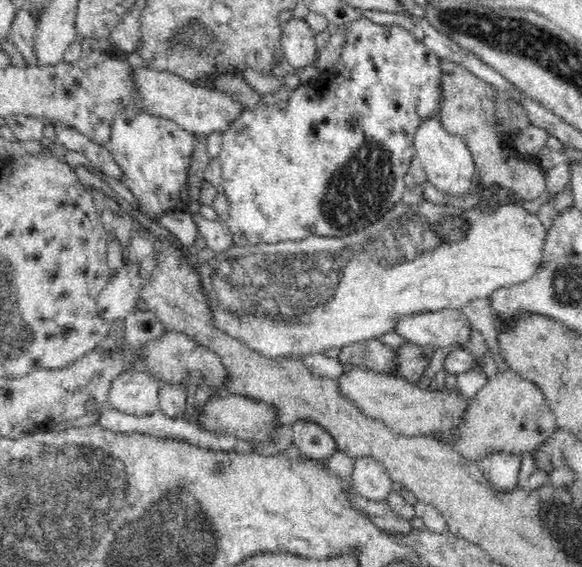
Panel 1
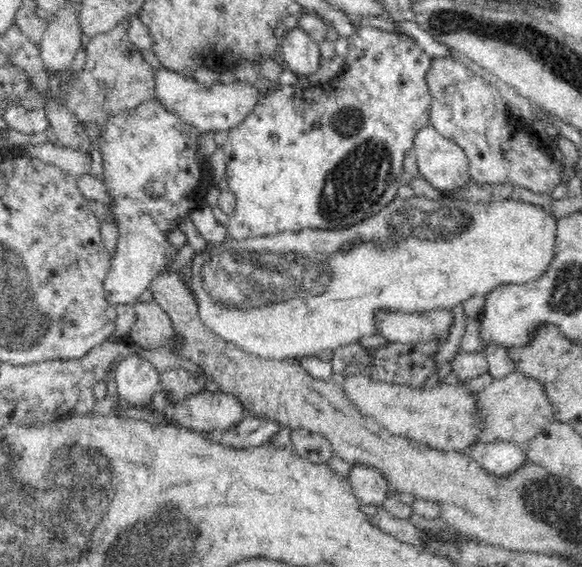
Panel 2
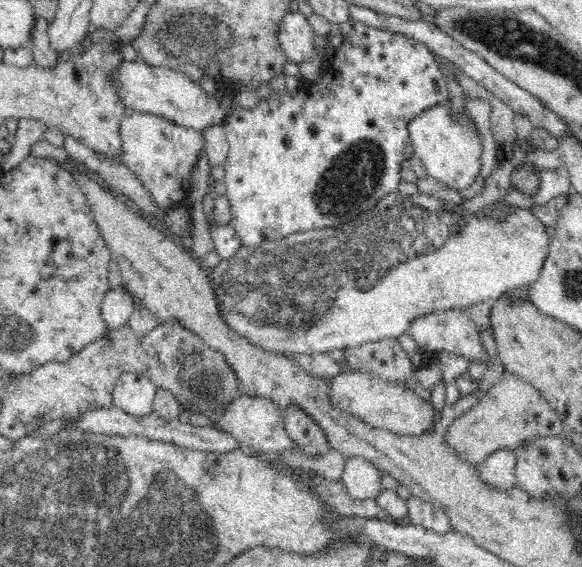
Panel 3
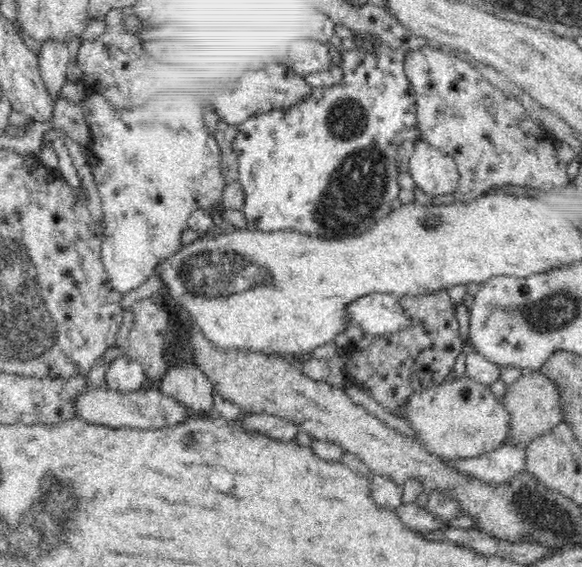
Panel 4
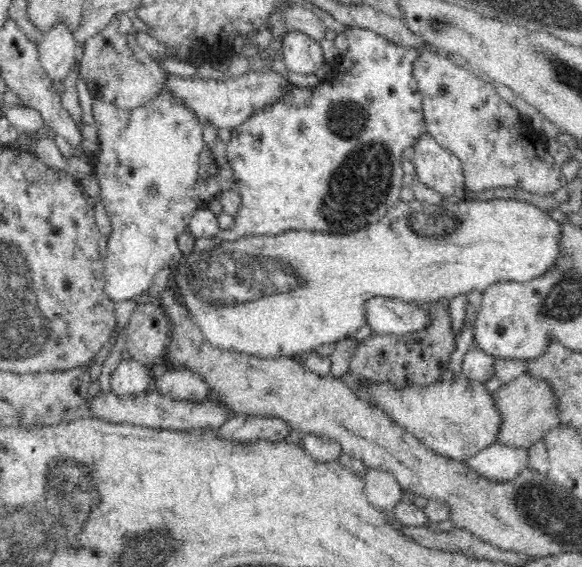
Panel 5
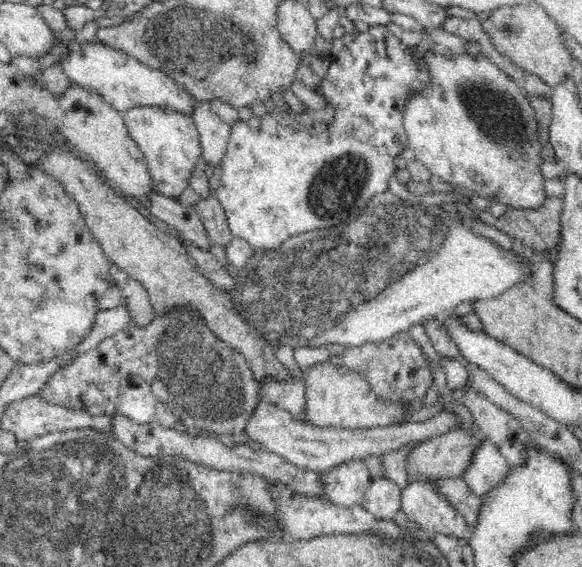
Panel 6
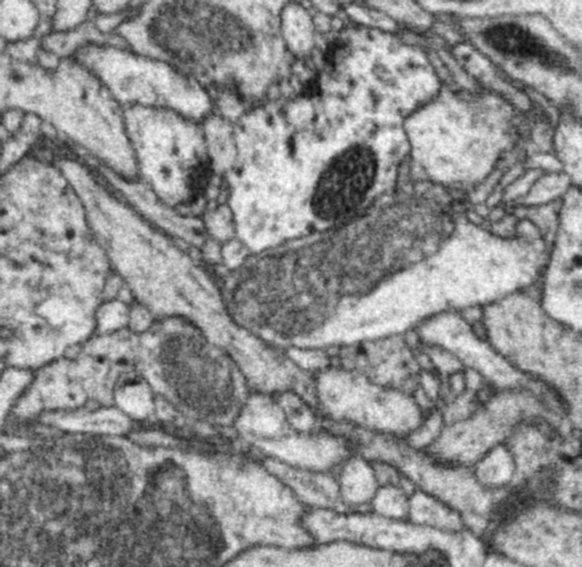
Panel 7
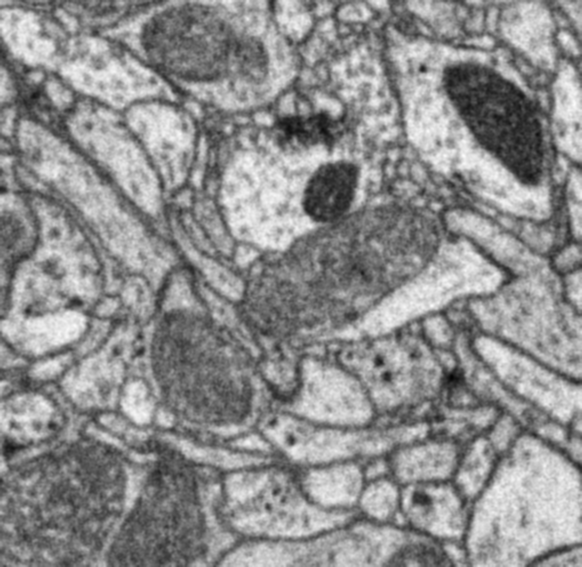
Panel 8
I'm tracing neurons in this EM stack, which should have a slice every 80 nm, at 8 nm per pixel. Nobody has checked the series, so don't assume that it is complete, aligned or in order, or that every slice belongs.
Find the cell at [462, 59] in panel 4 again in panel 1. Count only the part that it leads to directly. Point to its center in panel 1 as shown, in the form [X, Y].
[467, 107]

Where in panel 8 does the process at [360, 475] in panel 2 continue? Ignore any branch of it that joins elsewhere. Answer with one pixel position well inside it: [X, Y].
[340, 485]

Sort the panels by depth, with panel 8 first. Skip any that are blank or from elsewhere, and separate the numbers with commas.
8, 6, 7, 3, 1, 2, 5, 4

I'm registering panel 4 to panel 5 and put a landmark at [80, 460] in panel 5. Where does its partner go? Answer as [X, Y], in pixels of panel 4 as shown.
[81, 463]

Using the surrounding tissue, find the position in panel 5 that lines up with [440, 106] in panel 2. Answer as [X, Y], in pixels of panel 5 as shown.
[440, 107]

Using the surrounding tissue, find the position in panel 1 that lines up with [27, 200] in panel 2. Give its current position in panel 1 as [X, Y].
[33, 196]

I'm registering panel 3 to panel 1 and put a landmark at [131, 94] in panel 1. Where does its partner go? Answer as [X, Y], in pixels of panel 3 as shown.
[136, 92]

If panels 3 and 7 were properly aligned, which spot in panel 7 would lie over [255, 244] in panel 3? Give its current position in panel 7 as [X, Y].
[258, 250]

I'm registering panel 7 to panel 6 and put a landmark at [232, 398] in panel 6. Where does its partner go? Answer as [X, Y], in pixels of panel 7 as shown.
[230, 396]

